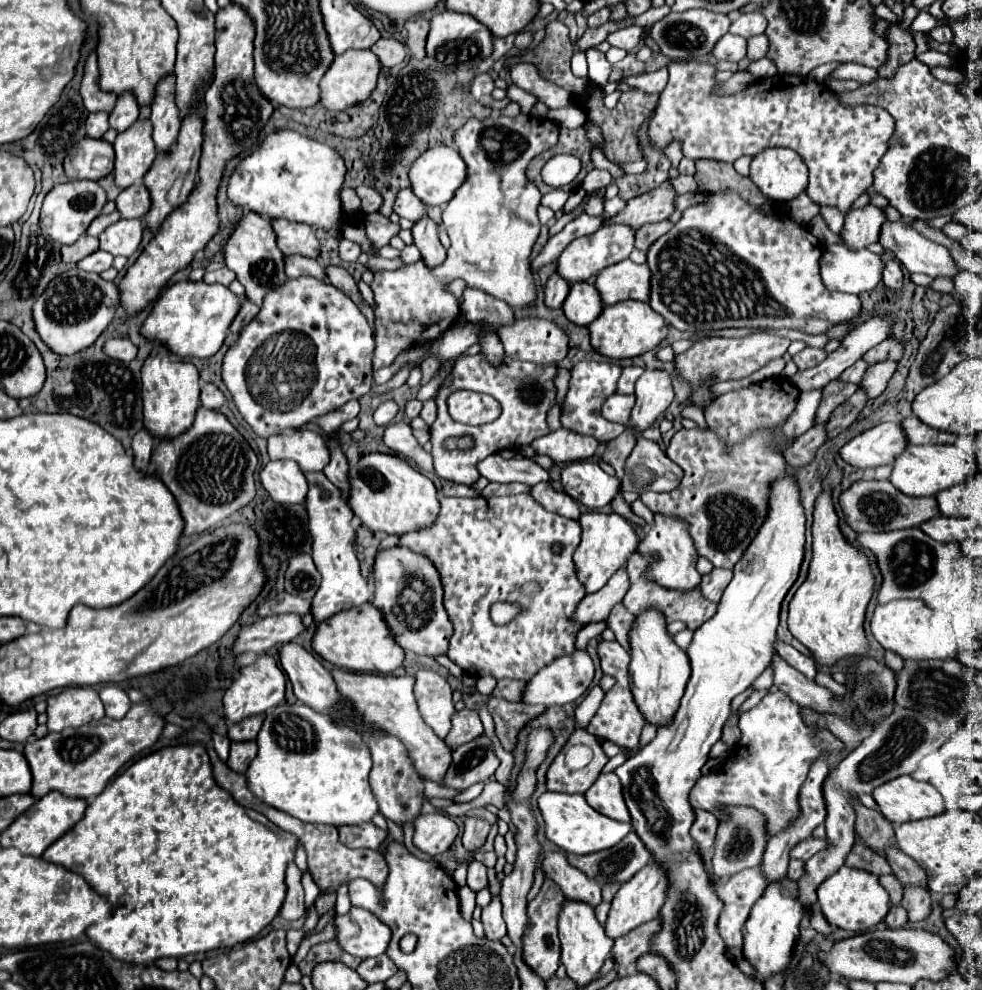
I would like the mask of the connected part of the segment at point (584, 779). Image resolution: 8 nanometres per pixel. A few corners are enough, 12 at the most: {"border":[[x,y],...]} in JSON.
{"border":[[588,733],[594,759],[580,771],[568,771],[564,753],[554,757],[546,773],[548,791],[586,793],[608,757]]}

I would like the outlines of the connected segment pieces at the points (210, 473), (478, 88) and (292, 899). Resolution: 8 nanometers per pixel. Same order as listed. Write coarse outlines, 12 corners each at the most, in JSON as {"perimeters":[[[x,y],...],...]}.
{"perimeters":[[[222,411],[156,445],[198,535],[254,499],[256,453]],[[488,73],[476,75],[470,93],[478,101],[488,97],[494,81]],[[294,863],[286,869],[288,895],[280,909],[286,921],[306,915],[302,873]]]}

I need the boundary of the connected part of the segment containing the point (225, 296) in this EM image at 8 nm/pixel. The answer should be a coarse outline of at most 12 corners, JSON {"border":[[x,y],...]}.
{"border":[[180,281],[142,333],[176,357],[212,357],[242,299]]}

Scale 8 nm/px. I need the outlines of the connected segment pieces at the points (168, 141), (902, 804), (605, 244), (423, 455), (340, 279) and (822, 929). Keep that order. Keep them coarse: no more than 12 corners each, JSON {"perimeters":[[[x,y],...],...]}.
{"perimeters":[[[174,77],[158,85],[152,117],[158,153],[168,155],[178,139]],[[896,777],[872,791],[892,823],[944,813],[930,785]],[[608,223],[558,257],[568,283],[588,281],[634,251],[636,231]],[[408,423],[388,425],[384,443],[434,473],[432,455],[412,435]],[[326,267],[328,281],[360,307],[374,329],[374,311],[342,267]],[[819,908],[810,913],[809,924],[818,933],[830,934],[831,926]]]}

